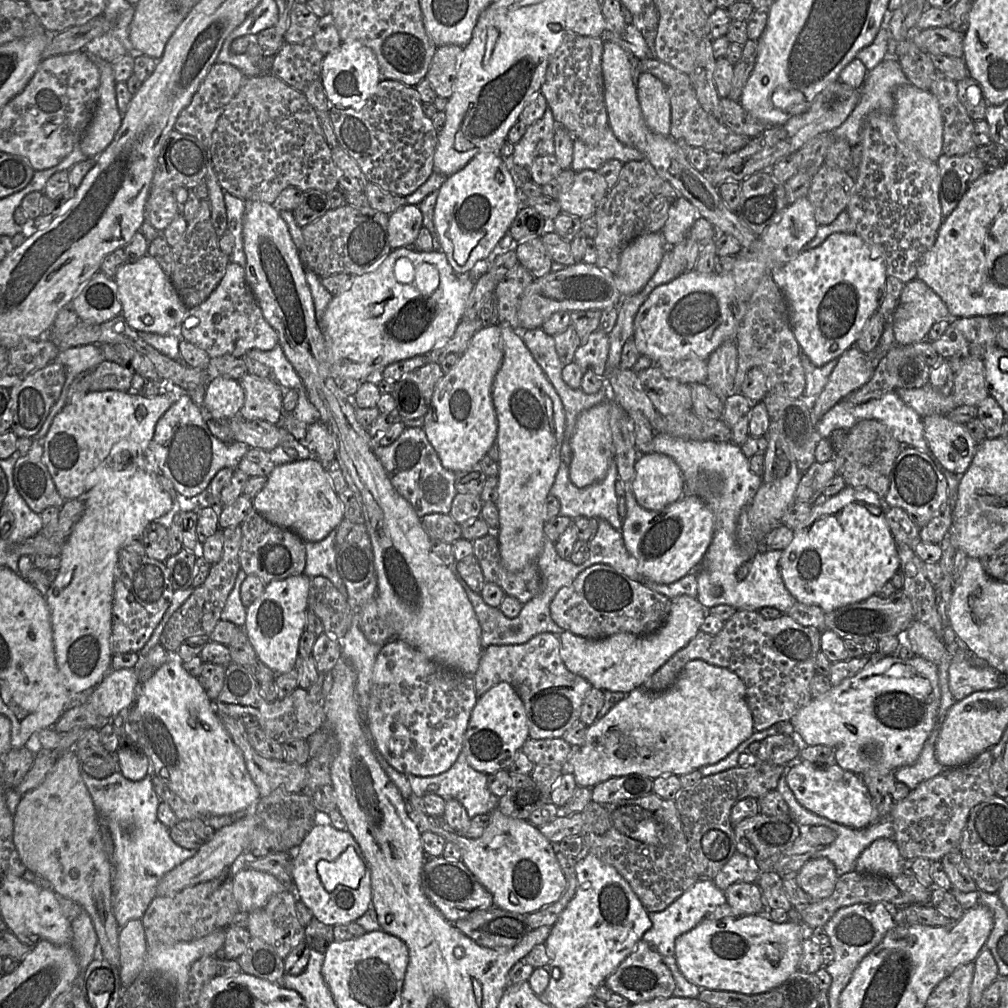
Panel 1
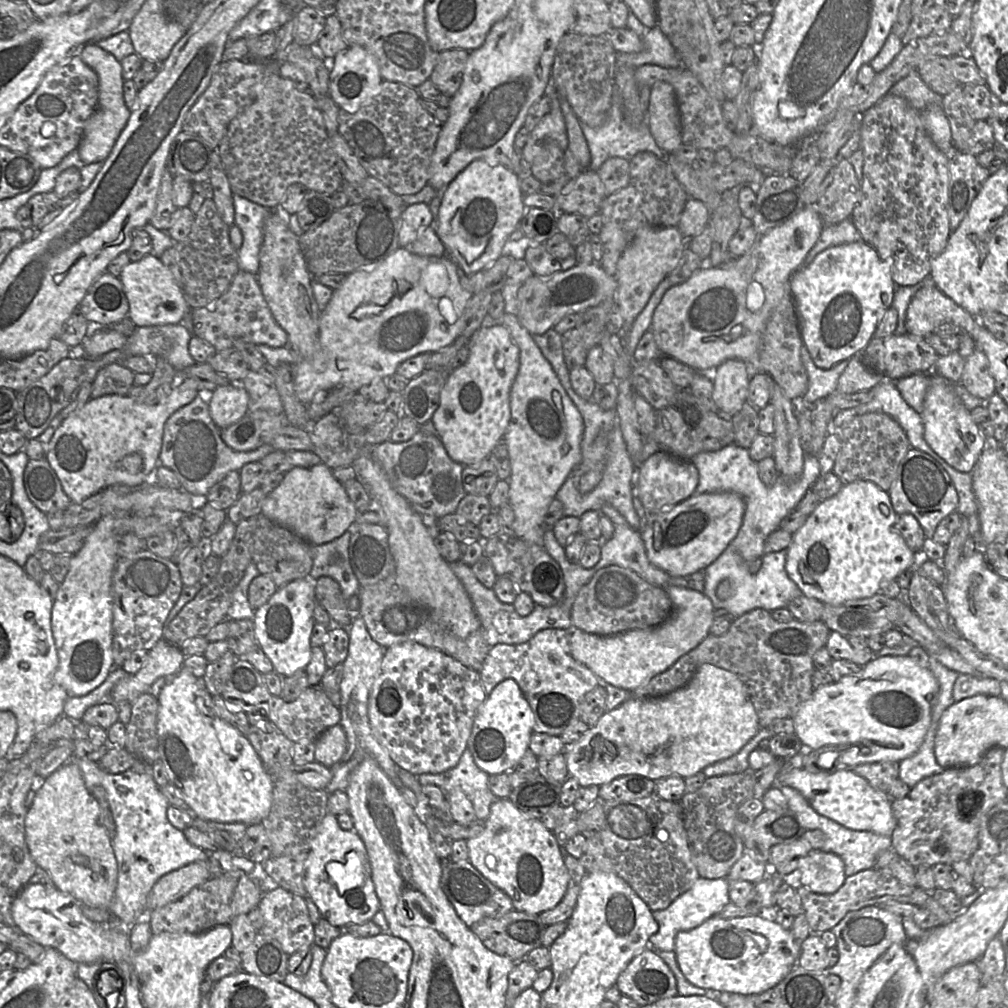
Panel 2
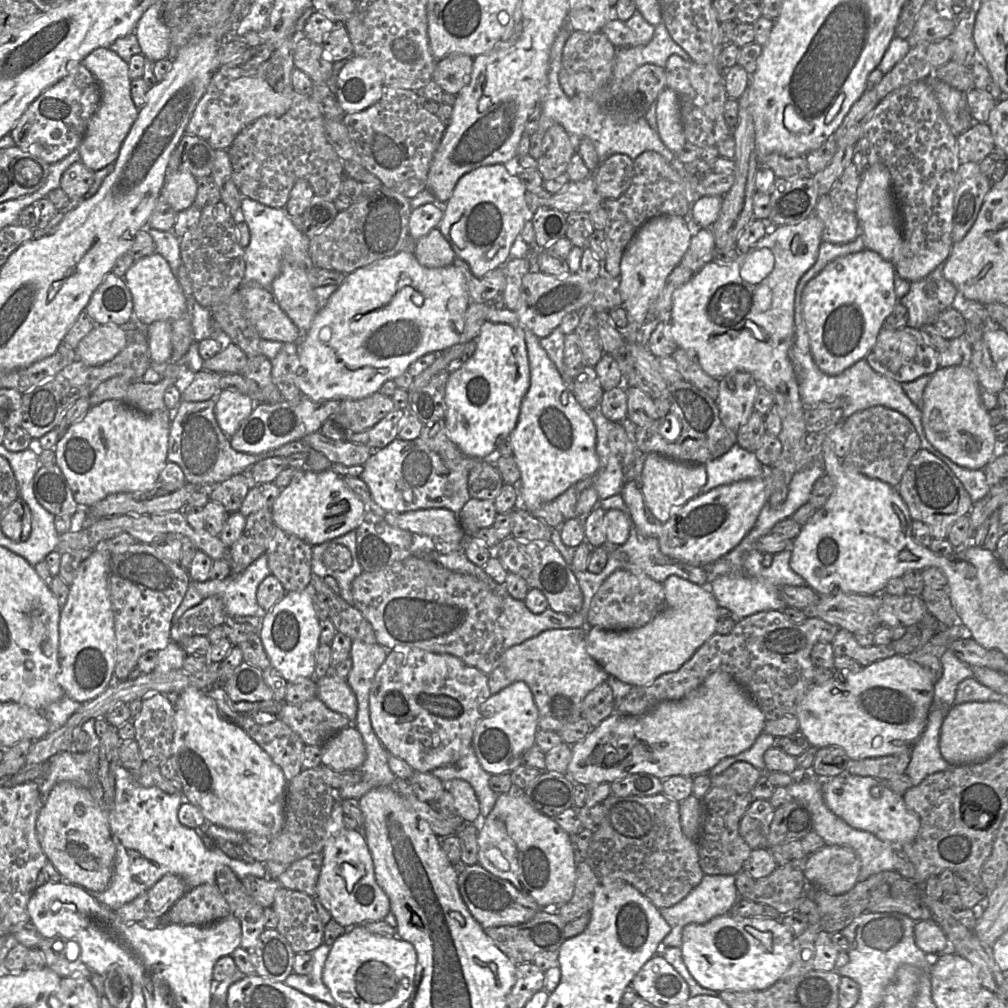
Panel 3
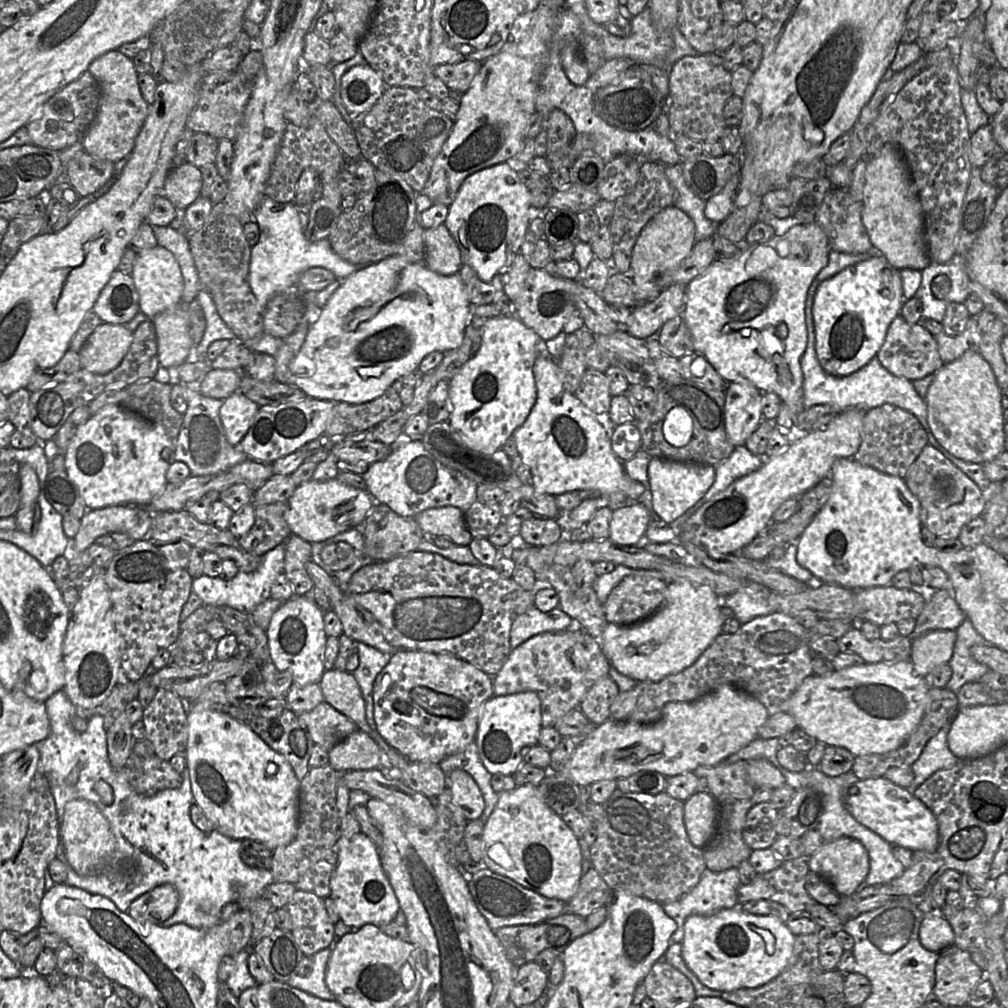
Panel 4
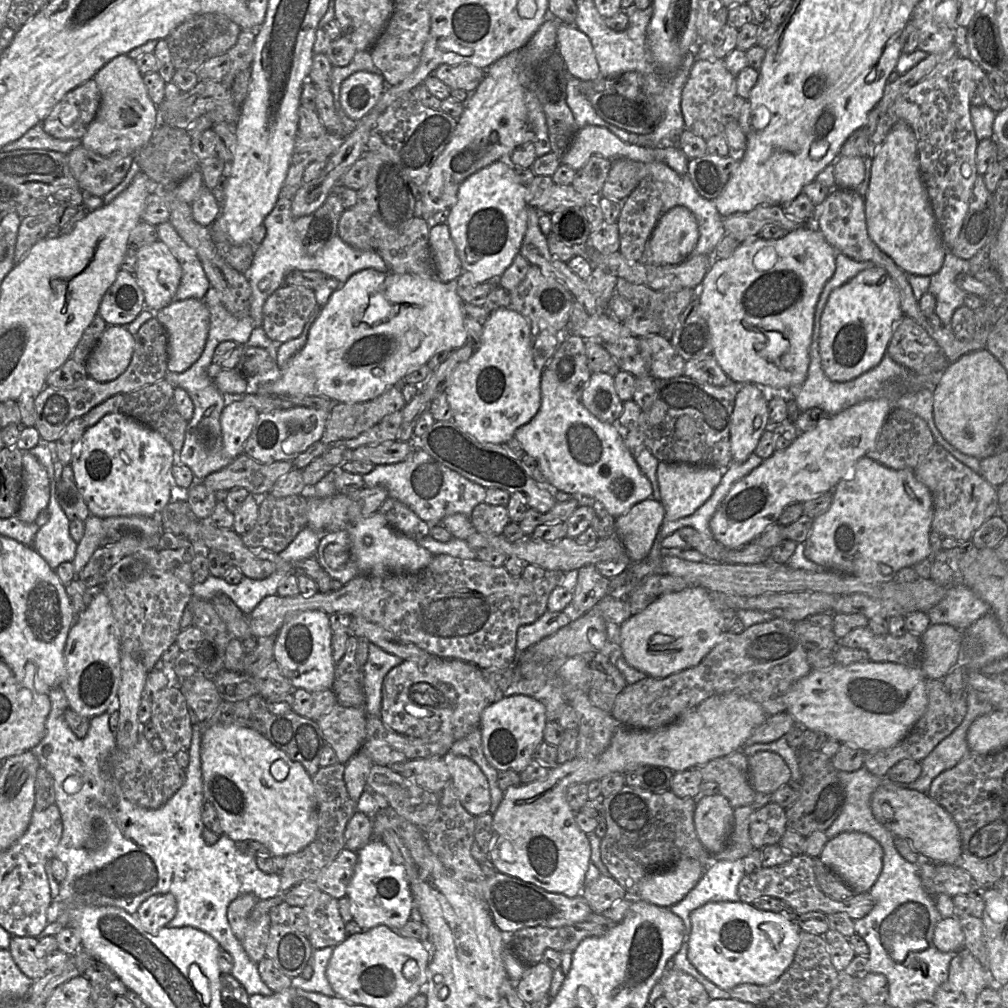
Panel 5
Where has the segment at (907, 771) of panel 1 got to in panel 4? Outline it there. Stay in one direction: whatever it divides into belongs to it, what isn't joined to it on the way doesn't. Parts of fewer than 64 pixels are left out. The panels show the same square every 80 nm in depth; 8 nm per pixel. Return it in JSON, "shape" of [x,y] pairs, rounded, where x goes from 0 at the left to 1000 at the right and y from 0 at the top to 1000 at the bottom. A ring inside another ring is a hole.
{"shape":[[[938,719],[926,730],[919,738],[911,754],[904,760],[908,771],[905,779],[901,782],[903,786],[906,787],[928,766],[942,763],[950,757],[951,753],[940,740],[941,724],[942,719]]]}

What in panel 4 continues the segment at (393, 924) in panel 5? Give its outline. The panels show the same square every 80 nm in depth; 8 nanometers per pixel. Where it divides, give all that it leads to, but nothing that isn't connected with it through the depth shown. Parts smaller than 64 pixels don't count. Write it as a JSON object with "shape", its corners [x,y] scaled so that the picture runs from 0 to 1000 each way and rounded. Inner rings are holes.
{"shape":[[[362,826],[348,831],[340,828],[333,838],[334,856],[327,871],[327,891],[330,893],[337,912],[345,919],[358,920],[362,917],[382,918],[391,914],[397,904],[397,897],[391,882],[379,860],[376,840]]]}

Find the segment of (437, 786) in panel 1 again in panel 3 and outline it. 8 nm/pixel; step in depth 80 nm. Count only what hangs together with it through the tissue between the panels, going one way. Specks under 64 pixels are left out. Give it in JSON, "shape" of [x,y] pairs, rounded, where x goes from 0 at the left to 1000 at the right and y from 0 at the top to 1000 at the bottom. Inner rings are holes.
{"shape":[[[468,739],[449,758],[431,763],[428,766],[438,776],[458,773],[467,778],[476,798],[476,809],[469,817],[476,823],[482,810],[489,803],[494,788],[487,783],[485,779],[487,768],[476,759]]]}

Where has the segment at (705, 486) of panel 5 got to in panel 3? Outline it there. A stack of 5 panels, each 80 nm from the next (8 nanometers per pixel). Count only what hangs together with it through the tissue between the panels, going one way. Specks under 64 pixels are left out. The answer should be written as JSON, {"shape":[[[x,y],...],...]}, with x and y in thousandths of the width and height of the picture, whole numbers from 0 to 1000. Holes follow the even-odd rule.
{"shape":[[[644,449],[632,478],[643,505],[651,515],[659,519],[664,515],[666,506],[695,489],[701,478],[701,468],[697,459],[674,458],[652,449]]]}

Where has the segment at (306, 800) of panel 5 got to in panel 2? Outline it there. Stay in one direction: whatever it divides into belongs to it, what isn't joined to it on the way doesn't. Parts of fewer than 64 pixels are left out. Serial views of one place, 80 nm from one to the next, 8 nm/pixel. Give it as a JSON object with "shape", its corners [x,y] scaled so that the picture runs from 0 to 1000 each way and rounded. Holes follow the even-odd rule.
{"shape":[[[181,663],[159,685],[158,754],[194,811],[220,816],[258,816],[268,806],[272,772],[247,734],[214,707],[200,674]]]}

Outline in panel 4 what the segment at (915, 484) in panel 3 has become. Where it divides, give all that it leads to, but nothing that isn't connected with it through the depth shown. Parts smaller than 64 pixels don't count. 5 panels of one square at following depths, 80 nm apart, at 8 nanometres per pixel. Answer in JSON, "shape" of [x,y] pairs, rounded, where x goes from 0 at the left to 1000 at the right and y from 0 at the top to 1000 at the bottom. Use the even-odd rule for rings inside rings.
{"shape":[[[920,441],[903,462],[898,480],[913,499],[913,517],[933,534],[950,535],[953,525],[974,512],[979,496],[975,487],[932,446]]]}

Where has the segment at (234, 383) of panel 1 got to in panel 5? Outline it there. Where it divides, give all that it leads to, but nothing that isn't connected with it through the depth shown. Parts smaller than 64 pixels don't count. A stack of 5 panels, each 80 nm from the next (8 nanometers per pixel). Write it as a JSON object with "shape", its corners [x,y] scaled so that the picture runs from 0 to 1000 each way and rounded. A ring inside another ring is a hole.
{"shape":[[[238,397],[226,400],[218,413],[223,449],[231,456],[242,448],[242,441],[255,418],[256,407]]]}

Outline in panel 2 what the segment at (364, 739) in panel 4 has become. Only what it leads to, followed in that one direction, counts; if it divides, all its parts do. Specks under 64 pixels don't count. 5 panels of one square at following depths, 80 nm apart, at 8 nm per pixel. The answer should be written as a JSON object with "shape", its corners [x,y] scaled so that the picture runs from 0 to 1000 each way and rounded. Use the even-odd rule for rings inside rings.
{"shape":[[[337,718],[323,723],[312,736],[313,755],[328,762],[338,755],[344,744],[344,732]]]}

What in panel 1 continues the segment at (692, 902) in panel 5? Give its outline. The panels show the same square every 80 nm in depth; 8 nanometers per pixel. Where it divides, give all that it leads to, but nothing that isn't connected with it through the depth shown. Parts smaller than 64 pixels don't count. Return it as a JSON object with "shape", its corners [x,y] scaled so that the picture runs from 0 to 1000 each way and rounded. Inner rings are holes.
{"shape":[[[694,871],[661,902],[655,905],[643,906],[647,919],[642,923],[637,933],[649,938],[656,948],[668,948],[671,932],[694,917],[702,906],[720,896],[719,884],[714,883],[703,871]]]}

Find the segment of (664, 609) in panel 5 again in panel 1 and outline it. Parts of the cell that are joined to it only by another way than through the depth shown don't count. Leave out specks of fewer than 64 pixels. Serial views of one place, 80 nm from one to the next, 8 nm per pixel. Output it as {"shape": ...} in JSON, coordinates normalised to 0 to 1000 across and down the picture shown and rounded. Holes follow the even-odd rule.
{"shape":[[[675,590],[666,596],[663,615],[653,626],[645,630],[614,628],[598,634],[583,634],[559,626],[555,630],[556,652],[562,663],[580,673],[587,682],[596,685],[618,687],[622,689],[636,682],[664,653],[684,638],[694,626],[703,609],[703,603],[695,599],[691,593]]]}

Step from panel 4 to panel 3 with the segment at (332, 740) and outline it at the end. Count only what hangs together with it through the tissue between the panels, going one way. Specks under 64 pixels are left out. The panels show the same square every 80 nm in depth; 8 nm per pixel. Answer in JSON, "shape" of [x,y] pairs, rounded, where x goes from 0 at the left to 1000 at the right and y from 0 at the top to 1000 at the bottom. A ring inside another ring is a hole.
{"shape":[[[315,691],[297,699],[277,696],[276,713],[295,727],[304,739],[319,740],[337,724],[348,719],[341,709],[326,703]]]}

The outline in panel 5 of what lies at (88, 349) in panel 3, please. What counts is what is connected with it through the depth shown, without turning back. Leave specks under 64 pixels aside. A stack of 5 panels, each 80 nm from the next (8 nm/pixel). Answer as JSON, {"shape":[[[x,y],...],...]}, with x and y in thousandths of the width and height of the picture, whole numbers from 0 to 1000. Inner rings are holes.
{"shape":[[[108,322],[98,335],[84,360],[87,372],[97,379],[114,377],[128,363],[133,344],[133,333],[124,324],[120,322]]]}

